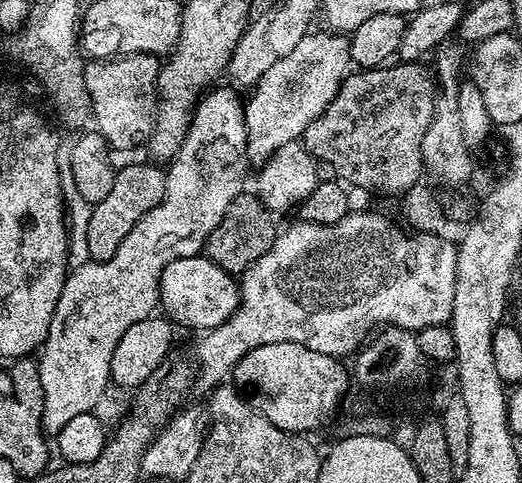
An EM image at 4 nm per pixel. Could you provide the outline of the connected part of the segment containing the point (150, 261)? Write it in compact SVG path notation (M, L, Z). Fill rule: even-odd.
M234 88L214 89L196 104L185 139L175 156L170 158L168 165L171 166L166 166L167 182L161 204L146 213L135 224L133 231L121 239L121 247L117 247L117 255L113 255L113 259L90 260L86 265L77 266L68 272L61 299L57 299L57 307L49 323L47 337L37 353L43 392L43 428L48 434L58 435L61 427L69 423L69 419L96 408L94 405L102 399L111 381L111 360L117 343L121 343L121 335L125 335L133 323L141 323L141 319L152 316L160 308L159 284L165 267L173 263L173 259L202 254L207 236L213 227L217 227L217 223L221 223L221 215L229 211L229 203L233 203L233 199L244 192L243 180L249 169L245 105L242 100L239 102Z

